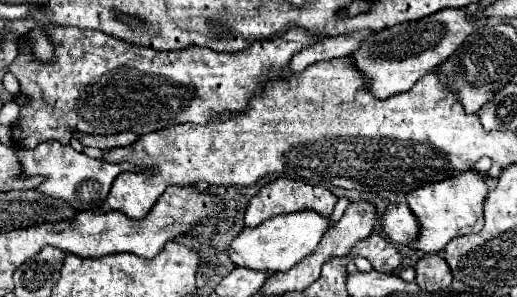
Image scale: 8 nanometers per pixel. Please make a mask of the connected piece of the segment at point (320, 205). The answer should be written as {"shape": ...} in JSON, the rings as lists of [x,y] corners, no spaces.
{"shape":[[[278,178],[270,184],[266,184],[256,196],[252,196],[252,200],[248,202],[248,208],[246,208],[246,214],[244,214],[244,222],[246,226],[258,226],[262,224],[264,220],[272,218],[272,216],[278,216],[278,214],[290,214],[290,212],[300,212],[300,210],[314,210],[322,216],[330,216],[332,210],[334,210],[334,204],[336,204],[336,196],[322,188],[322,186],[310,186],[306,182],[300,182],[300,180],[288,180],[288,178]]]}

